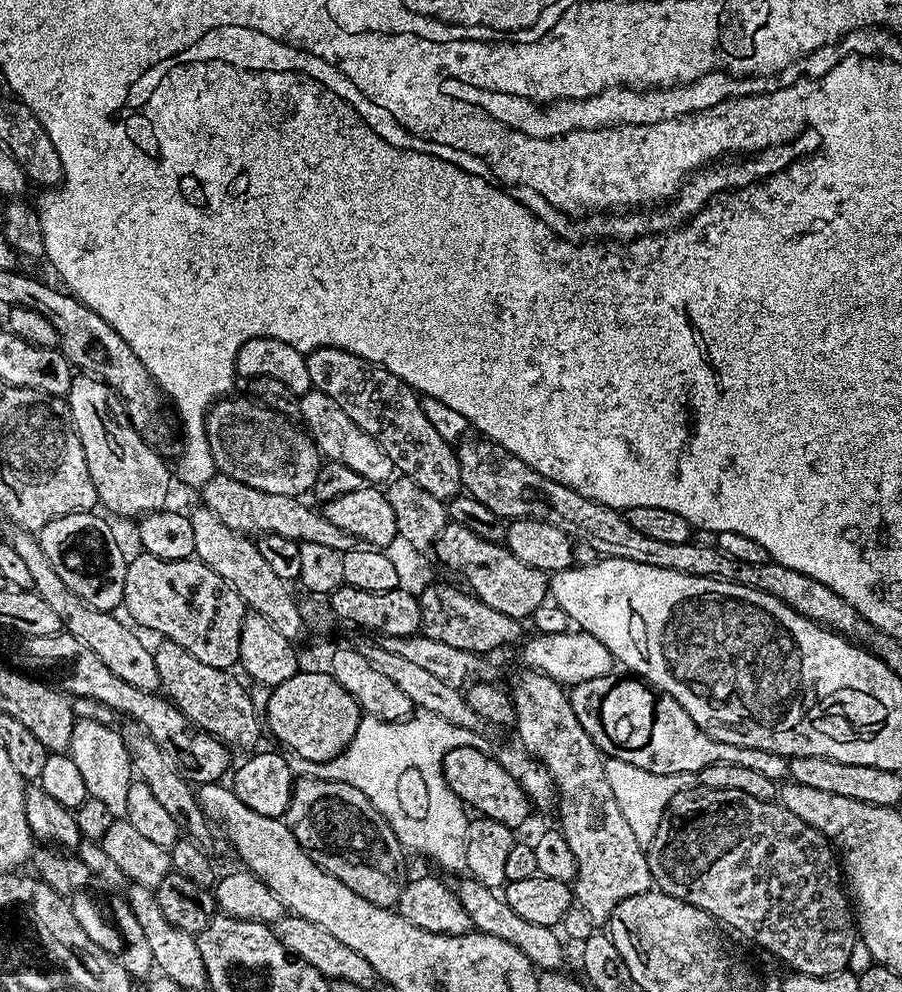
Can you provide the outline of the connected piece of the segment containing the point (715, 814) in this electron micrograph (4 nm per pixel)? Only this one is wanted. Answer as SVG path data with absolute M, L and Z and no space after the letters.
M685 786L668 803L658 834L646 851L659 891L701 908L721 925L729 924L742 935L757 940L770 955L789 964L793 973L836 976L847 969L850 954L858 943L858 925L842 883L841 865L828 839L779 802L750 798L742 790Z

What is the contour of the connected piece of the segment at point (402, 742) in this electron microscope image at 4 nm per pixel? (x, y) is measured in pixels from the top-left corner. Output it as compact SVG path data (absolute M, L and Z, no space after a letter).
M416 710L405 720L380 720L377 716L364 714L360 717L360 725L348 747L334 758L315 764L300 756L289 755L288 765L297 777L316 776L319 780L337 780L354 786L354 790L362 790L362 794L370 798L378 814L386 818L405 849L412 851L413 848L414 851L429 856L438 867L445 868L448 872L463 873L466 869L466 830L470 816L465 805L461 804L446 782L444 759L450 750L467 744L475 745L476 738L476 732L454 726L454 722L446 722L446 718L438 718L438 714L429 712Z

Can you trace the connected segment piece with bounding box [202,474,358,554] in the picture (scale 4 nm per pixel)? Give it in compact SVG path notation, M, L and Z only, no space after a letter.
M214 475L206 482L202 489L203 507L210 509L218 518L230 526L230 530L245 534L259 534L260 536L281 535L282 538L295 540L302 545L306 542L315 542L321 546L330 546L330 550L346 553L357 547L355 536L346 530L334 526L324 517L323 511L303 504L303 499L287 496L286 494L266 494L266 490L254 490L254 486L246 486L246 482L238 482L238 478Z

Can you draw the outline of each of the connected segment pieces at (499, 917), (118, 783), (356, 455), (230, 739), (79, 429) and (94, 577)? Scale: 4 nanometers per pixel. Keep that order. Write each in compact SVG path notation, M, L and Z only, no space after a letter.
M464 878L460 885L455 885L454 891L462 902L462 910L466 910L466 914L472 919L475 931L485 932L518 946L537 969L560 970L565 967L564 948L555 936L557 933L551 928L538 926L526 918L521 918L519 914L514 914L514 910L510 910L510 906L497 889L487 888L474 879Z
M77 719L68 752L86 782L88 795L98 798L98 802L102 802L106 810L112 812L113 817L123 817L126 810L126 794L134 779L134 769L119 731L107 724Z
M313 390L299 397L298 403L299 419L316 447L320 449L321 457L328 459L329 456L334 463L349 468L354 475L364 479L361 481L372 486L380 486L393 479L394 469L382 446L378 446L378 442L374 442L374 438L370 438L366 430L357 426L354 418L350 418L350 414L346 414L346 410L342 410L342 406L334 402L334 398L326 398L326 394Z
M161 639L159 643L152 648L152 657L154 666L158 666L160 688L168 699L182 710L182 714L186 714L191 724L217 736L229 749L255 749L260 740L260 728L262 732L262 720L256 717L256 704L251 694L232 677L233 673L198 662L198 658L178 646L178 642Z
M87 374L73 375L66 397L68 413L86 454L86 466L96 487L96 499L120 516L143 518L149 512L158 512L168 500L168 487L174 476L165 457L150 447L130 422L120 393L103 380Z
M95 511L75 512L66 514L62 518L54 518L54 522L46 522L46 526L40 529L38 539L46 558L50 558L50 566L54 566L54 571L58 573L58 578L62 578L62 582L66 582L66 586L70 586L70 590L74 590L74 594L82 598L82 602L94 606L94 610L115 613L124 603L128 560L120 549L111 526L102 517L96 515Z

